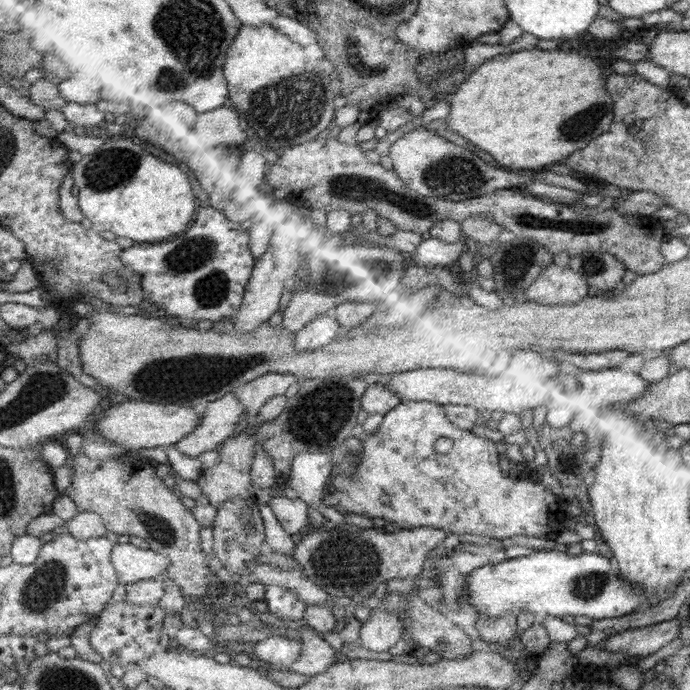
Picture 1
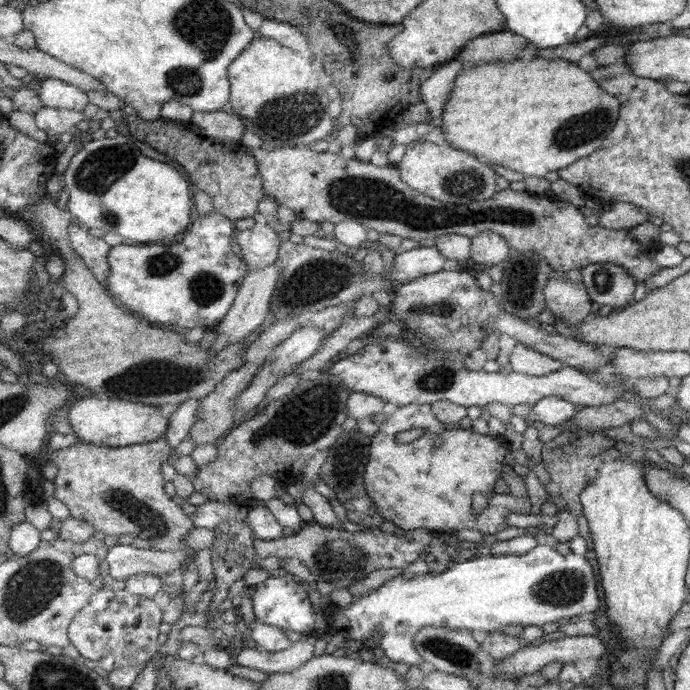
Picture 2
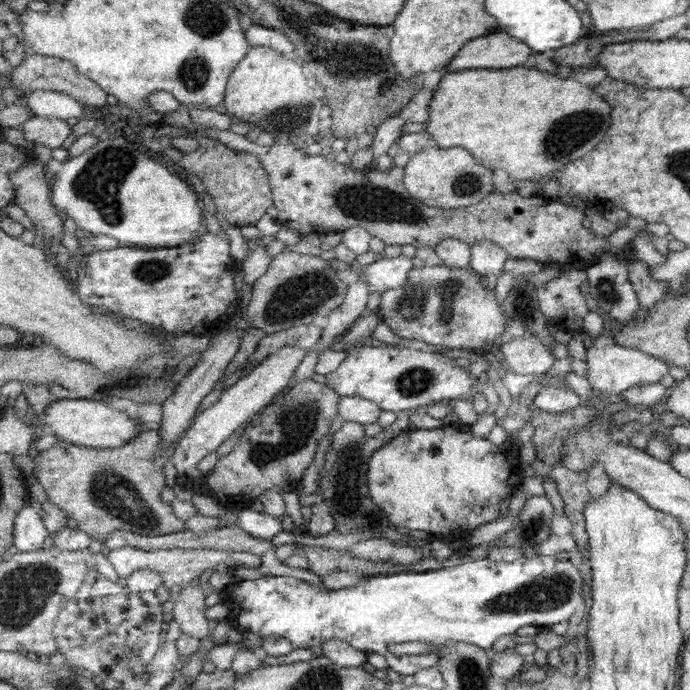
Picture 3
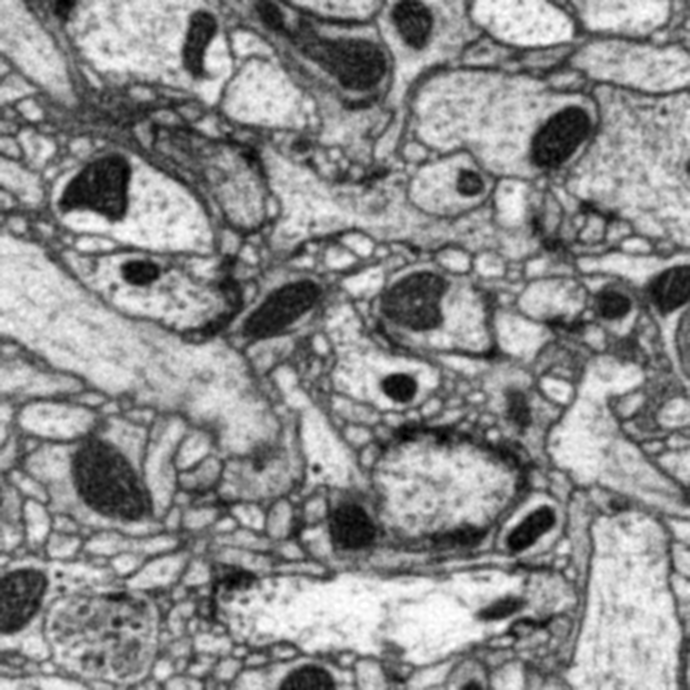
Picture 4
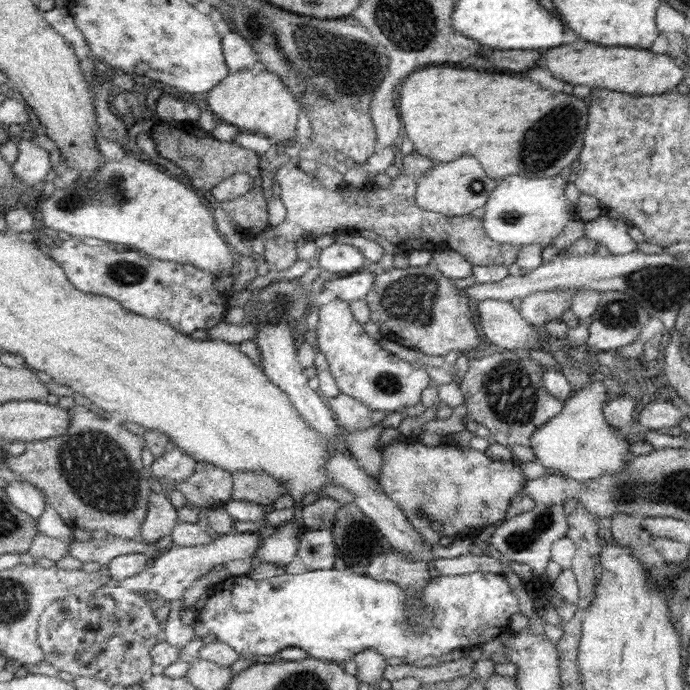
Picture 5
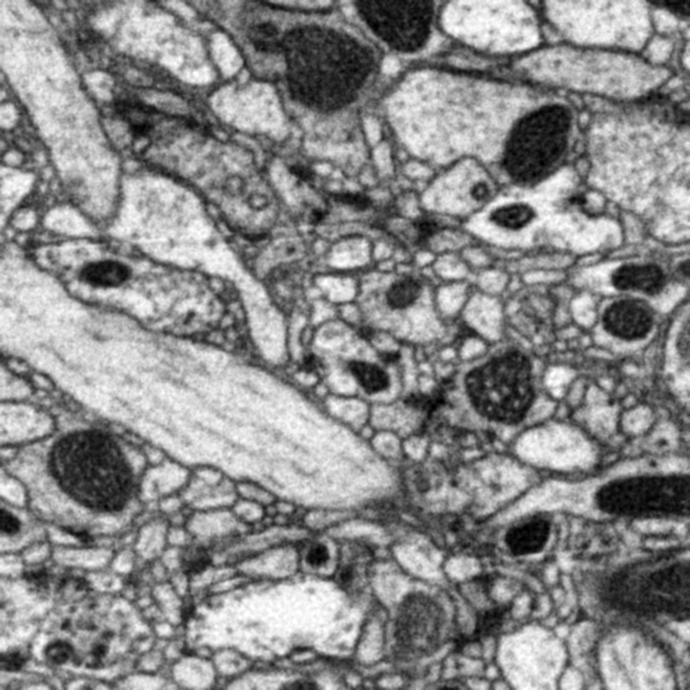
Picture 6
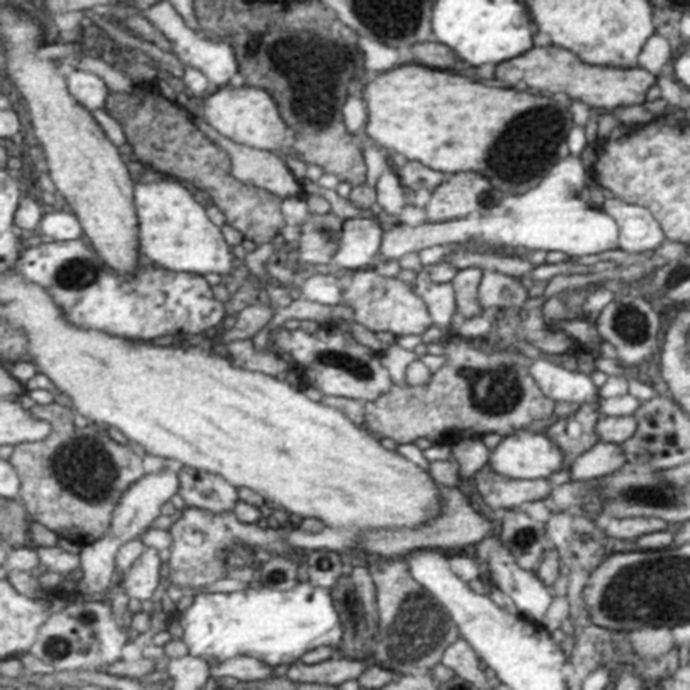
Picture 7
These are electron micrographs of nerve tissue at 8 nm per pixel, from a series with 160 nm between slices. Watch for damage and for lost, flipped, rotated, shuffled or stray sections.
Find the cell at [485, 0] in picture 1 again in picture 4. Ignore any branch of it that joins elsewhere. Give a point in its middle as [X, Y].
[425, 29]

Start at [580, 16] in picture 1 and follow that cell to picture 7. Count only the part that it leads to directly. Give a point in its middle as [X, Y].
[483, 27]

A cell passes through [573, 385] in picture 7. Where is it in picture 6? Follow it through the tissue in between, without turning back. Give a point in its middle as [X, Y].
[557, 377]

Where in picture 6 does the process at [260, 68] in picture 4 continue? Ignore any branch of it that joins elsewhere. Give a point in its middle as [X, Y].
[255, 109]

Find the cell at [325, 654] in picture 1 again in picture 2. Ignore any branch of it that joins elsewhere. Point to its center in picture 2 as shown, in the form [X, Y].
[299, 654]

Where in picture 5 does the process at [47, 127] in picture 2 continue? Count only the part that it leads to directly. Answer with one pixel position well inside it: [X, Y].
[33, 165]

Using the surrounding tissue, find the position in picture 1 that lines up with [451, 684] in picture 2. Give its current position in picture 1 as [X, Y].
[457, 688]

